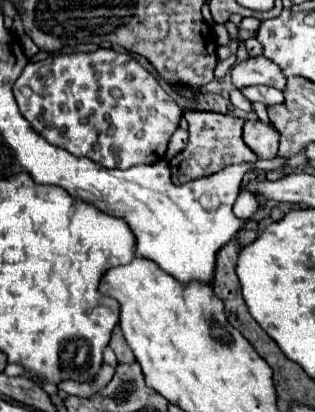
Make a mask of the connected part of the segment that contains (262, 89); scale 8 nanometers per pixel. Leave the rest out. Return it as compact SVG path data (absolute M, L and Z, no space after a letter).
M253 85L253 87L243 87L241 89L241 93L251 101L251 103L255 103L255 101L259 101L259 103L263 103L263 105L277 105L277 103L281 103L283 101L283 93L281 91L277 91L275 87L269 87L269 85Z

